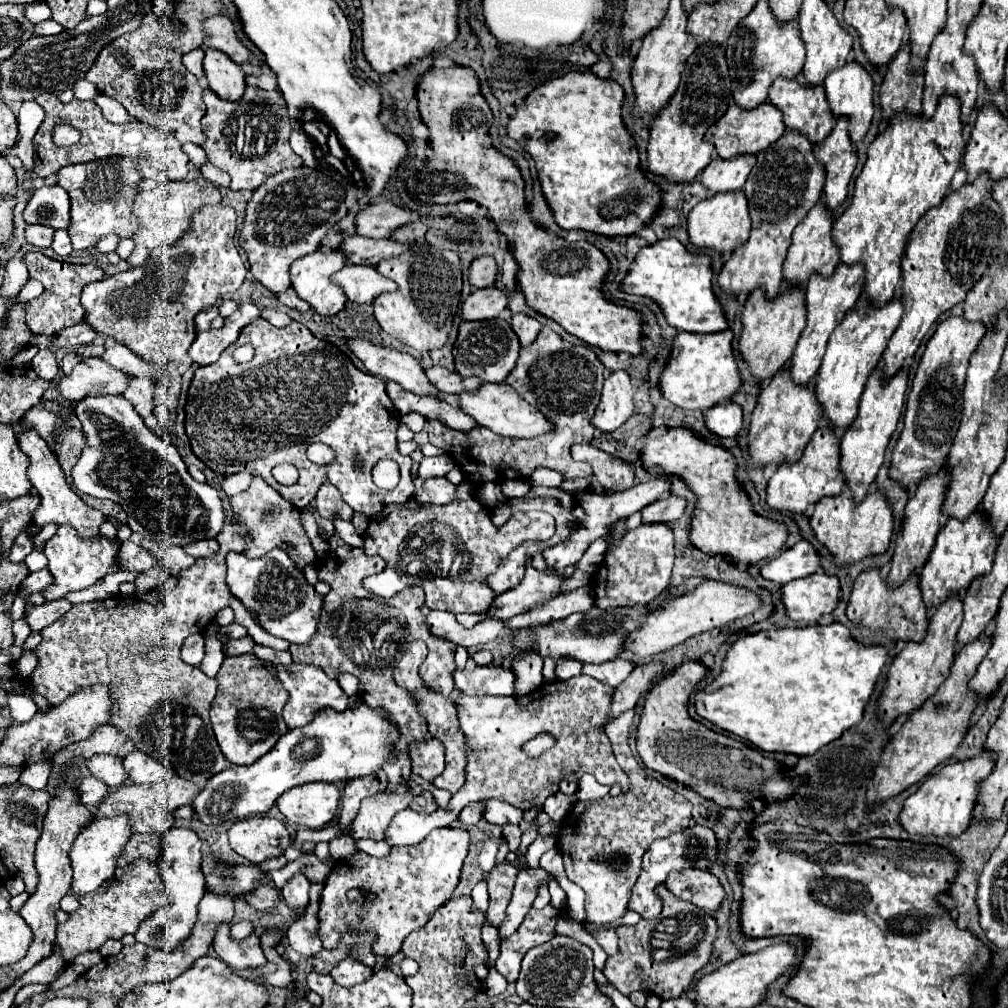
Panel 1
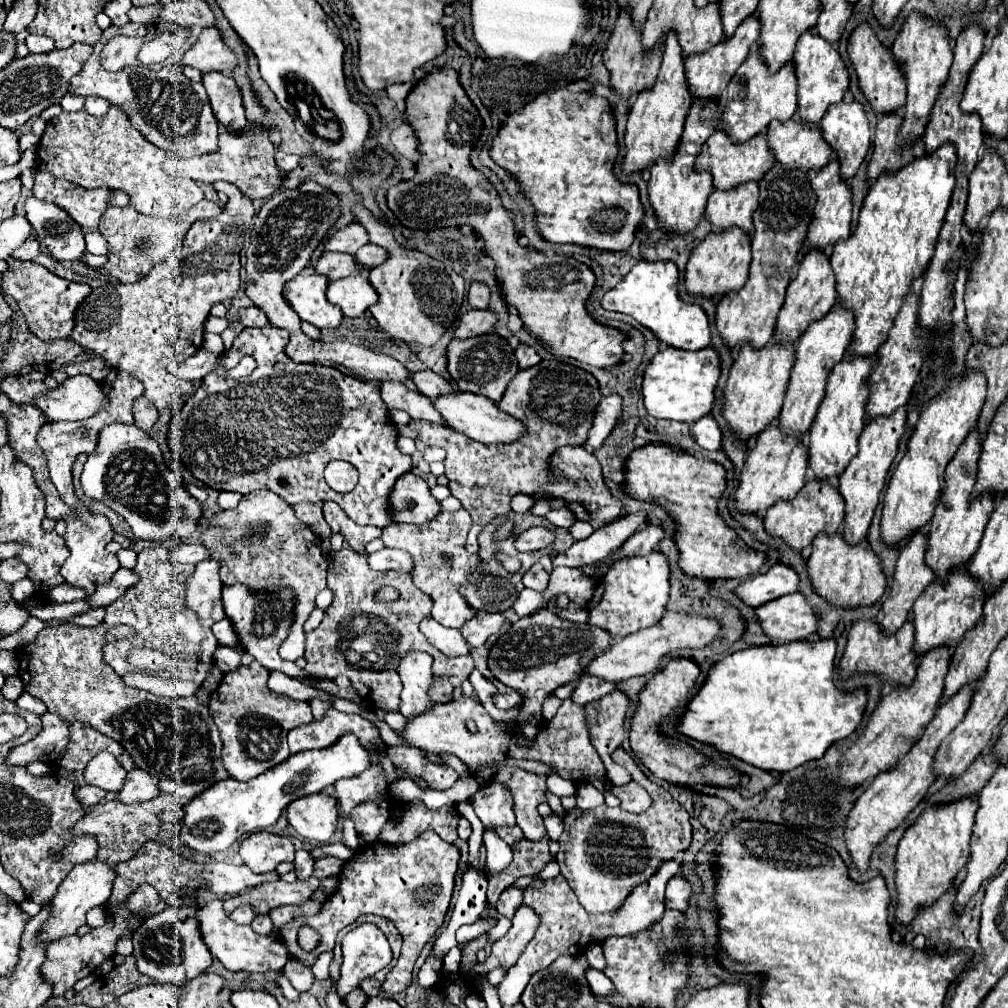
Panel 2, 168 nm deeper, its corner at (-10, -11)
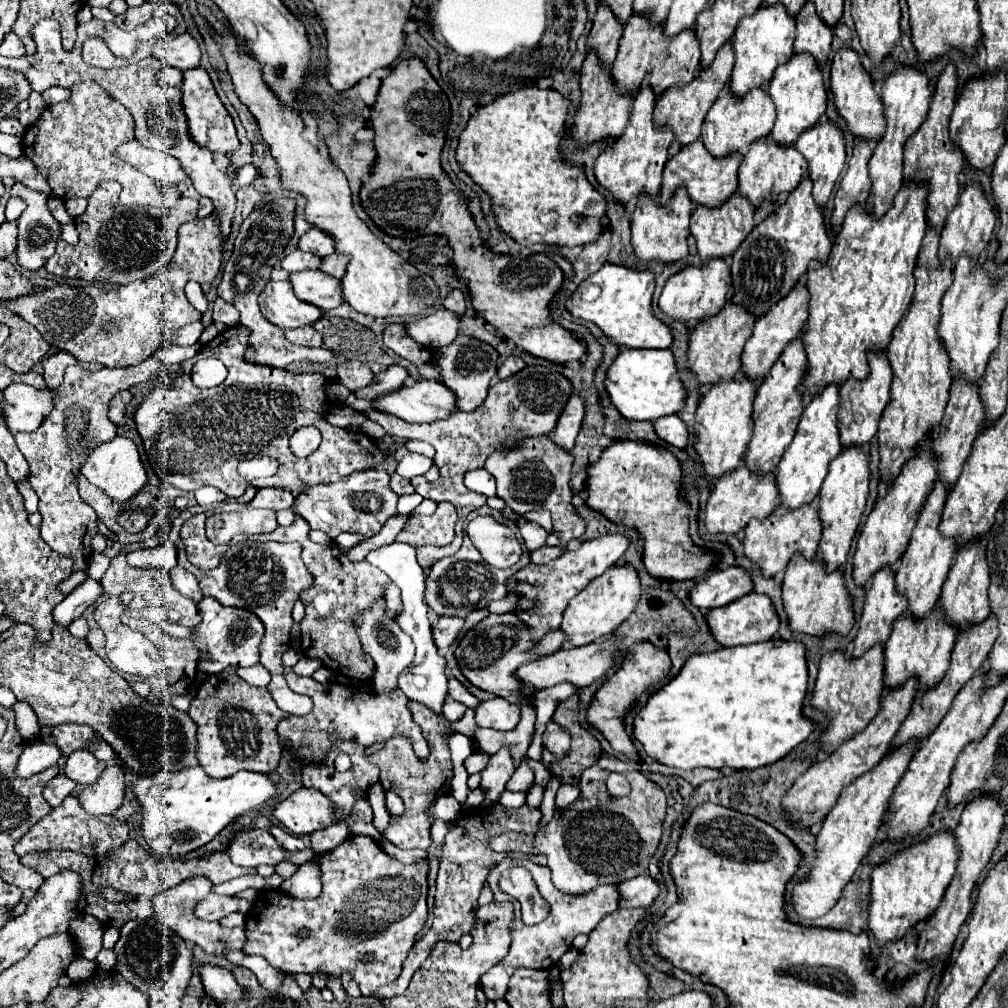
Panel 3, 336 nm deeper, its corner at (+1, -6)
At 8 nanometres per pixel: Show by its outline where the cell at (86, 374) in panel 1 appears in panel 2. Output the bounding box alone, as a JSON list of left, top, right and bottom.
[36,375,108,421]

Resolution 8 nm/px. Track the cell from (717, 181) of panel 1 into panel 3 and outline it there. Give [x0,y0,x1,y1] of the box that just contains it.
[691,194,753,264]

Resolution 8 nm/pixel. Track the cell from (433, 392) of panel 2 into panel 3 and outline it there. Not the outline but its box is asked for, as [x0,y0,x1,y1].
[355,364,409,400]

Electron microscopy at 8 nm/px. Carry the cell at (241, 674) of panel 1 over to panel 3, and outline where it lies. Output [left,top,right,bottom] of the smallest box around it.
[187,668,287,778]

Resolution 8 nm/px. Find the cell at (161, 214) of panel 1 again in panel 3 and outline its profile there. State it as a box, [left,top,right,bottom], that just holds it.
[43,180,199,284]

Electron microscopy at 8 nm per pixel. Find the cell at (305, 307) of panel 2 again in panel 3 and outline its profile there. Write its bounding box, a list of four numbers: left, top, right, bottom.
[259,280,321,330]

